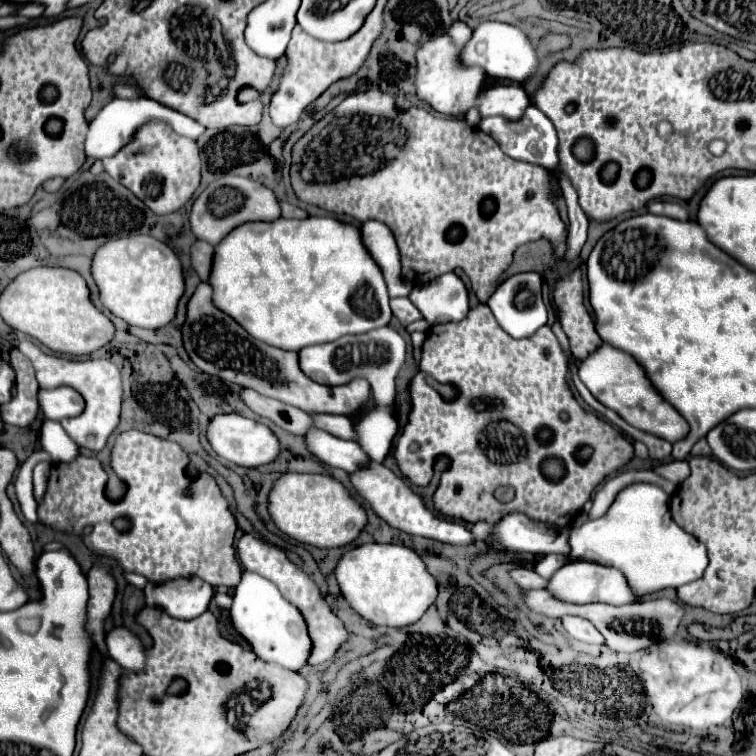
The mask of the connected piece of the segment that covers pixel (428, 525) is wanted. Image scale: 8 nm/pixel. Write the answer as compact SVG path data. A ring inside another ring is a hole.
M372 463L356 473L350 475L352 477L352 485L360 491L360 495L364 495L364 499L372 505L372 509L394 529L400 529L404 533L410 533L410 535L420 535L420 537L430 537L430 539L436 539L436 541L442 541L442 543L450 543L450 545L474 545L474 535L472 531L454 521L454 519L446 519L442 515L436 515L432 513L424 501L420 499L420 495L416 495L408 483L402 479L402 477L396 477L390 469L386 469L384 465L380 463Z

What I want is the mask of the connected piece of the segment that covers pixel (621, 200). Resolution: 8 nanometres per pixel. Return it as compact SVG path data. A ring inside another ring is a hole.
M714 43L682 45L680 49L668 49L666 53L664 53L664 51L660 51L660 53L638 53L638 51L632 51L632 49L600 49L600 51L590 49L590 51L584 51L576 63L560 61L560 63L550 71L550 75L546 77L544 87L536 91L536 95L534 95L534 105L554 123L554 127L556 127L556 131L558 131L558 139L560 139L560 145L558 145L558 151L560 151L560 167L564 167L564 171L568 171L568 175L570 175L570 179L572 179L572 185L574 185L576 191L578 191L580 207L584 209L584 213L586 213L588 217L596 219L596 221L608 221L608 219L612 219L612 217L616 217L616 215L620 215L620 213L638 211L638 209L644 207L648 201L658 199L658 197L668 197L668 195L670 195L670 197L688 201L688 199L694 197L694 193L696 193L712 175L724 171L724 155L726 155L726 157L742 155L744 141L752 141L752 133L754 133L752 121L750 121L748 117L744 117L746 113L742 113L742 111L748 111L748 109L746 109L746 101L722 101L722 99L718 99L718 97L714 95L714 91L710 89L710 79L712 79L714 75L718 75L718 69L720 69L720 71L722 71L722 69L736 69L738 65L744 65L744 59L740 59L740 57L738 57L734 51L730 51L728 47L724 47L724 45L714 45ZM566 105L574 105L574 111L572 111L572 113L566 113L566 111L564 111ZM580 137L588 137L588 139L594 141L596 155L594 155L594 159L588 161L588 163L582 163L582 161L578 161L578 159L572 155L572 145L574 145ZM714 139L724 139L724 141L726 141L726 151L724 151L724 155L720 155L720 157L716 157L716 155L712 155L712 153L708 151L708 145L710 145L710 141L714 141ZM610 161L614 161L614 163L620 165L620 173L618 173L618 179L608 185L608 183L602 183L602 179L600 179L600 169L602 169L606 163L610 163ZM642 169L648 169L648 171L652 173L652 181L650 181L650 185L648 185L646 189L640 189L640 187L636 185L636 175L638 175L638 171L642 171Z

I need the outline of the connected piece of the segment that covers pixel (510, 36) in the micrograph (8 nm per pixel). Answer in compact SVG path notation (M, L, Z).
M482 21L472 39L468 41L464 49L464 65L478 65L484 67L490 77L512 81L518 85L524 85L528 79L532 79L538 71L538 55L530 39L524 35L524 31L516 25L498 23L498 21Z

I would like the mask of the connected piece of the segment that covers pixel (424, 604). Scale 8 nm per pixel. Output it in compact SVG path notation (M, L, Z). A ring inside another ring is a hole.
M368 543L356 547L338 561L334 573L350 607L374 625L412 625L434 605L438 595L438 581L428 573L422 557L406 545Z

